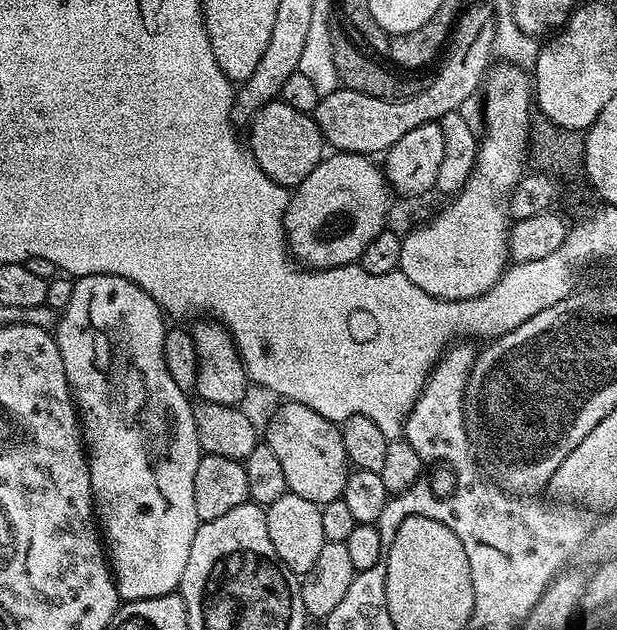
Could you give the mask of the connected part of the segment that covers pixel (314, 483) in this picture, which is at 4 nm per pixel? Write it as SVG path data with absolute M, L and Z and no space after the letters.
M284 400L268 420L266 443L274 450L282 466L287 491L321 506L343 497L350 465L337 421L322 418L322 414L318 414L318 410L310 410L310 406Z

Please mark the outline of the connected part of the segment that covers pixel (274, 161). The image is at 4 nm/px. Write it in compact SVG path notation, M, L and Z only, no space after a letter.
M277 98L262 106L260 111L251 117L250 124L250 151L254 154L258 166L262 166L262 170L266 170L272 181L283 188L295 189L326 155L326 141L315 119L309 113L288 105L284 99Z

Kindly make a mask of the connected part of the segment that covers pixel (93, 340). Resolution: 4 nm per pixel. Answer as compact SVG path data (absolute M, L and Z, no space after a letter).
M96 274L79 276L73 281L70 302L63 309L61 316L57 328L54 328L56 345L62 354L62 366L66 366L68 389L72 391L72 398L80 417L82 439L88 453L94 515L98 521L99 531L102 533L103 543L106 545L107 555L110 557L110 567L118 594L121 601L127 602L158 598L176 592L180 586L182 574L186 570L186 558L190 558L190 542L194 542L194 534L200 529L202 523L198 518L198 510L194 506L194 474L198 471L198 462L202 453L198 442L198 430L194 426L193 401L188 401L189 393L181 390L178 382L174 382L166 366L164 357L165 313L160 311L154 298L150 298L150 294L146 294L146 290L142 290L134 282L117 275Z

